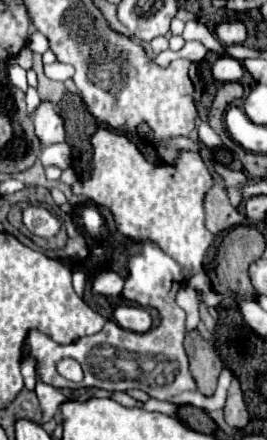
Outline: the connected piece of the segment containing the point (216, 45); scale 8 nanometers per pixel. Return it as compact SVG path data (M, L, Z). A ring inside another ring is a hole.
M188 21L182 37L184 37L186 41L196 39L196 41L200 41L206 49L210 49L210 51L214 51L214 53L218 51L218 55L228 55L228 53L224 51L224 45L218 41L218 37L216 37L204 23L200 23L200 21Z

